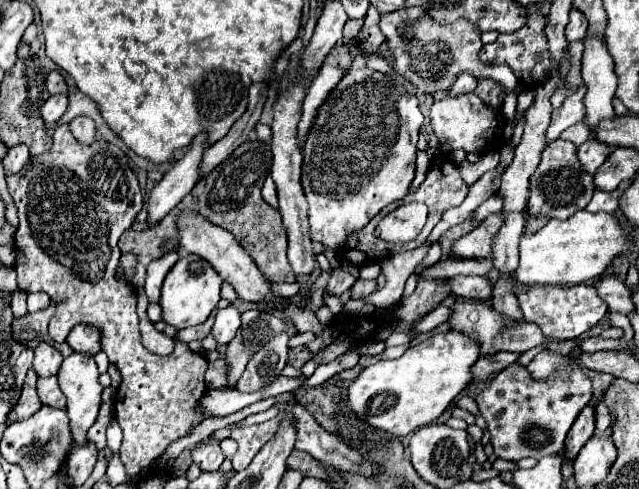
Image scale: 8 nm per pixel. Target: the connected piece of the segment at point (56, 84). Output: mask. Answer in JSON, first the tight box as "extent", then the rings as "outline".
{"extent":[45,71,67,95],"outline":[[[51,71],[51,73],[47,75],[47,81],[45,81],[45,83],[47,83],[47,91],[49,91],[51,95],[67,93],[67,85],[65,85],[61,73],[57,73],[57,71]]]}

